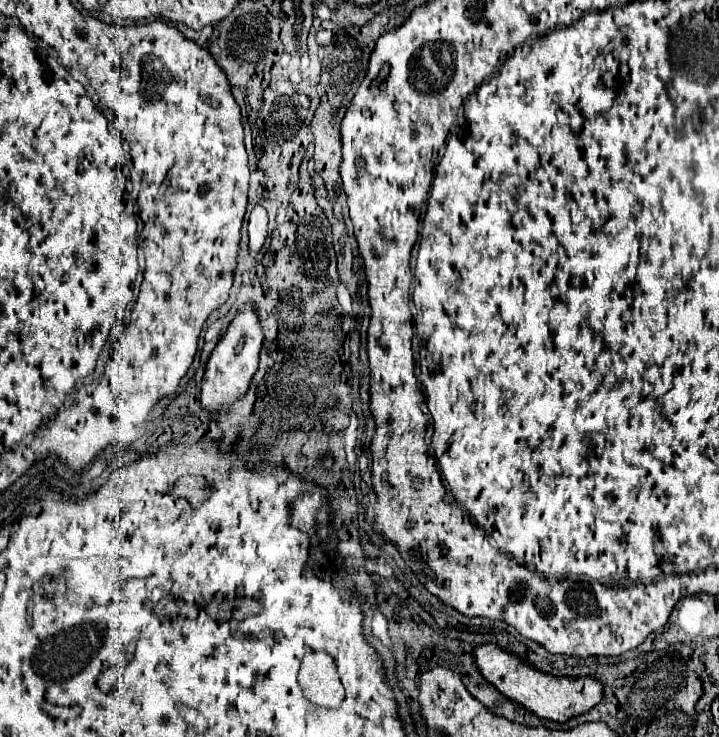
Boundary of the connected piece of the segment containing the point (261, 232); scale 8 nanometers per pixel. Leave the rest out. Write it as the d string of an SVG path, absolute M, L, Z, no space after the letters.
M257 205L249 217L249 253L251 253L251 257L257 257L257 253L265 245L265 239L267 239L267 211Z

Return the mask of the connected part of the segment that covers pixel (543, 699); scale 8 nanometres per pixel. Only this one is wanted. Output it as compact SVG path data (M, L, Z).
M483 643L473 649L475 665L479 673L489 681L499 693L503 693L507 699L523 705L525 709L533 711L541 719L551 719L551 721L567 721L571 717L583 715L589 709L593 709L601 697L603 697L603 685L593 679L593 677L553 677L537 671L535 667L523 663L521 659L513 657L511 653L499 649L493 643Z

